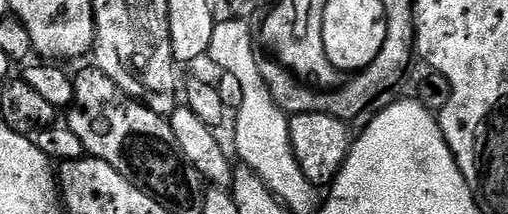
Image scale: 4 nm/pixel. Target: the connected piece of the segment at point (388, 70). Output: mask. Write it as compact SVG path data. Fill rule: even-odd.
M381 45L381 53L377 53L374 61L363 68L361 73L352 74L348 83L346 81L334 89L316 89L314 86L304 85L278 59L266 58L259 59L259 72L273 101L289 117L301 113L325 113L351 125L354 124L354 119L361 118L378 99L385 98L394 87L399 87L404 82L400 75L395 75L395 67L399 67L399 63L395 63L395 51L387 51L386 45Z

